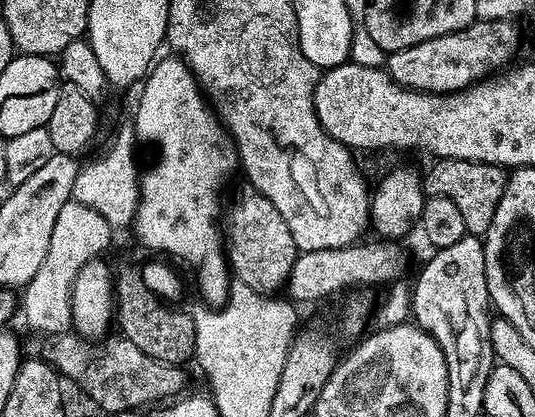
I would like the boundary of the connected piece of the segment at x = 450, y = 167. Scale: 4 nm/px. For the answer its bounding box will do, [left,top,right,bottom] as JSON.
[423,159,508,237]

